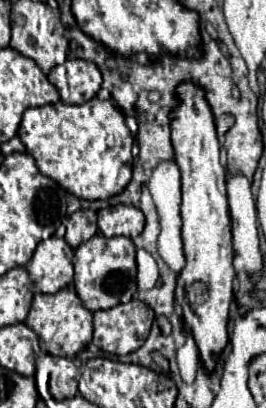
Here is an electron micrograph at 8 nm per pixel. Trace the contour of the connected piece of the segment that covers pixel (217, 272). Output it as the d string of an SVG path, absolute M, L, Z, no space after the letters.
M184 82L178 86L178 98L180 98L180 104L178 108L172 110L172 144L174 144L174 158L182 174L182 222L184 222L182 240L184 240L186 266L178 276L176 300L182 306L182 318L190 328L190 334L198 346L204 370L214 372L218 356L228 346L228 318L230 318L230 302L232 302L234 280L236 280L236 272L232 266L234 252L232 252L228 198L226 198L226 168L220 162L220 142L218 142L210 106L204 98L204 90L192 82Z

